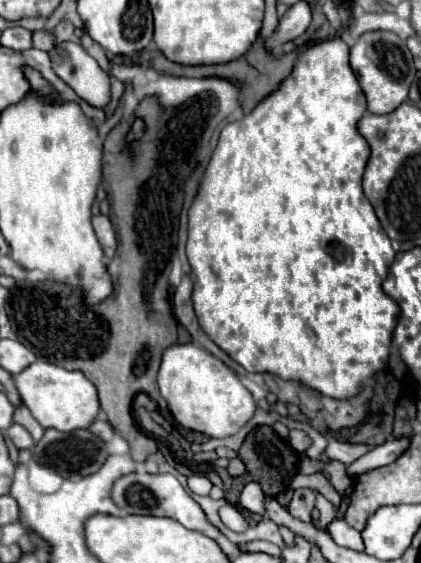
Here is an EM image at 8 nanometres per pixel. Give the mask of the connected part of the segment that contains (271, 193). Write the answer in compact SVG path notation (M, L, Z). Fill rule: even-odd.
M343 39L321 41L307 51L303 51L293 67L293 73L281 83L277 93L261 101L243 121L225 125L217 149L211 155L205 177L201 181L199 193L189 209L189 239L187 239L187 259L193 273L193 307L199 319L201 329L215 341L227 355L237 361L247 371L273 373L281 379L297 379L313 391L333 397L333 399L351 399L359 395L365 383L379 371L387 367L391 353L391 339L401 315L401 309L389 295L385 295L381 283L387 277L387 271L395 259L391 239L381 231L381 223L361 189L361 177L369 159L369 145L357 133L357 121L367 113L365 95L359 87L353 69L349 67L349 47Z

